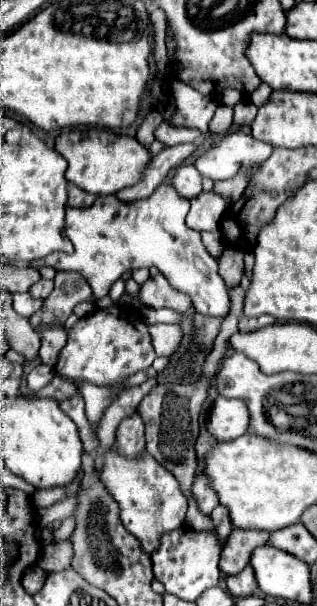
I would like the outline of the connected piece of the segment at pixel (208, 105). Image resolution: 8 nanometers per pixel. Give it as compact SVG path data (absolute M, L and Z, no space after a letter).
M180 79L170 81L170 91L176 99L176 115L172 125L176 127L198 127L202 133L208 131L208 123L218 107L212 95L202 95L190 85L184 85Z

